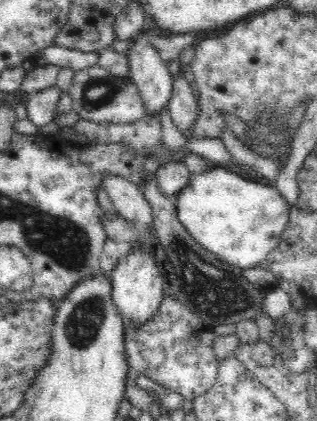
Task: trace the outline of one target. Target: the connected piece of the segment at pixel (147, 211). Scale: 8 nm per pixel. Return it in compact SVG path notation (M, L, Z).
M104 176L103 186L120 217L139 227L149 227L154 223L152 207L138 186L121 176Z

